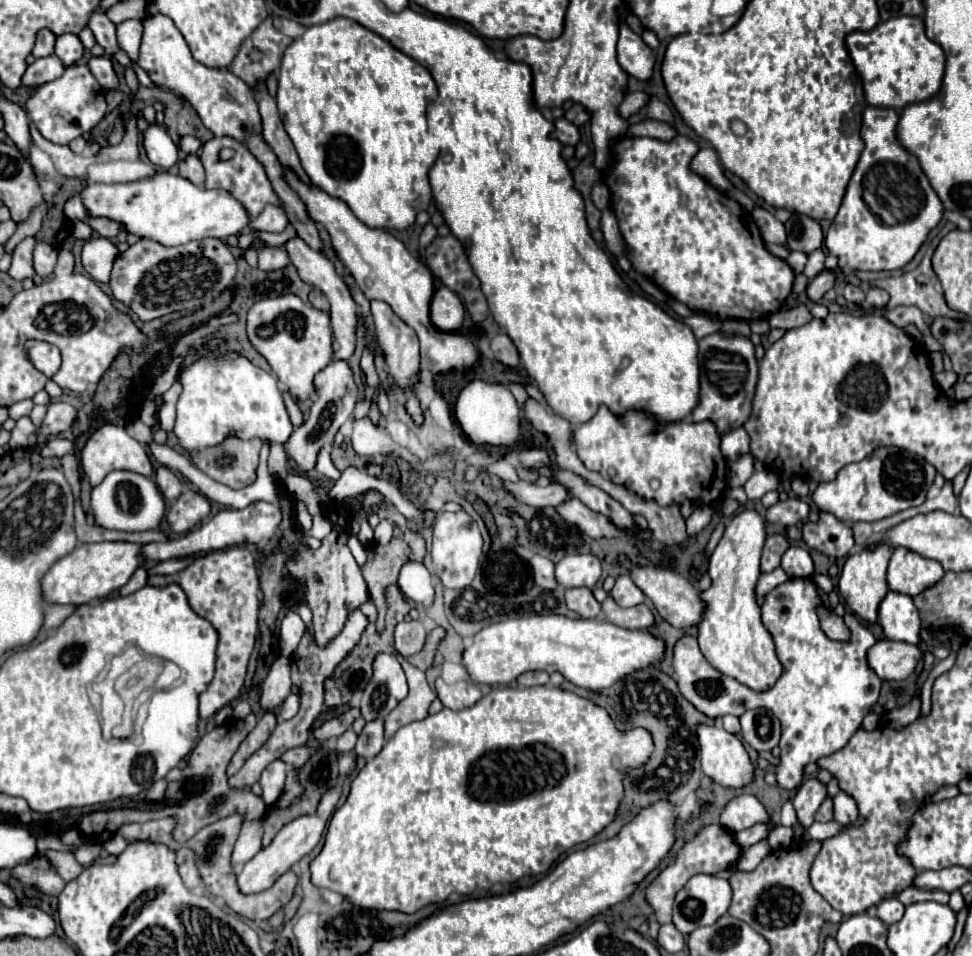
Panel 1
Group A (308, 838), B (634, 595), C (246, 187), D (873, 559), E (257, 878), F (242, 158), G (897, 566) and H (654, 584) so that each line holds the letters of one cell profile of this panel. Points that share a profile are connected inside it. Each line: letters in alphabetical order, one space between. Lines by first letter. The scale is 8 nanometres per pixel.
A E
B
C F
D
G
H

